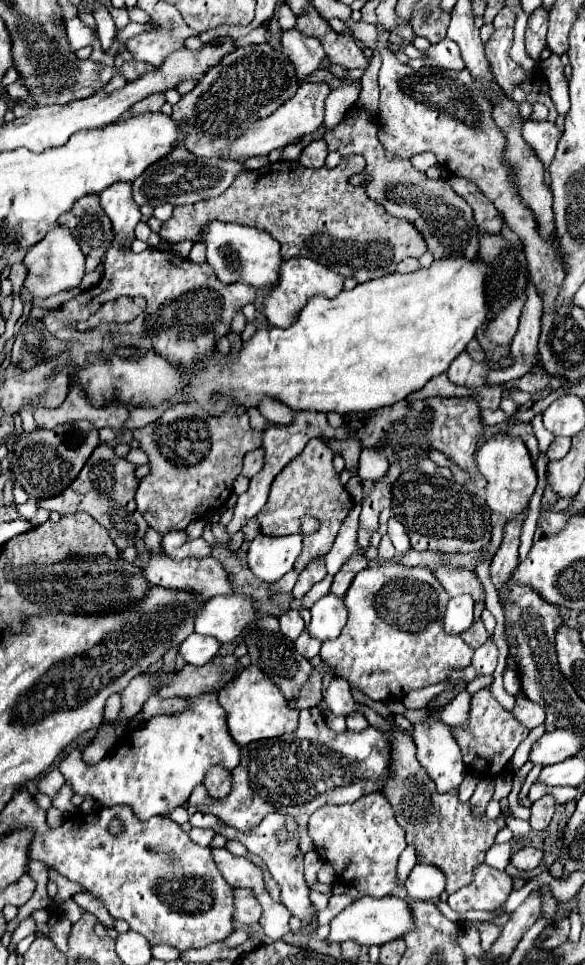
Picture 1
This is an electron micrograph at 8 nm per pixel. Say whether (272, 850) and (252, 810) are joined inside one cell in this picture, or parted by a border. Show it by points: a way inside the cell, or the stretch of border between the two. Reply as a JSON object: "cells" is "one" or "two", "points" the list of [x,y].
{"cells":"two","points":[[213,813],[224,823],[239,829],[241,832],[251,831],[251,828],[259,825],[262,819],[270,813],[281,813],[296,820],[299,836]]}

